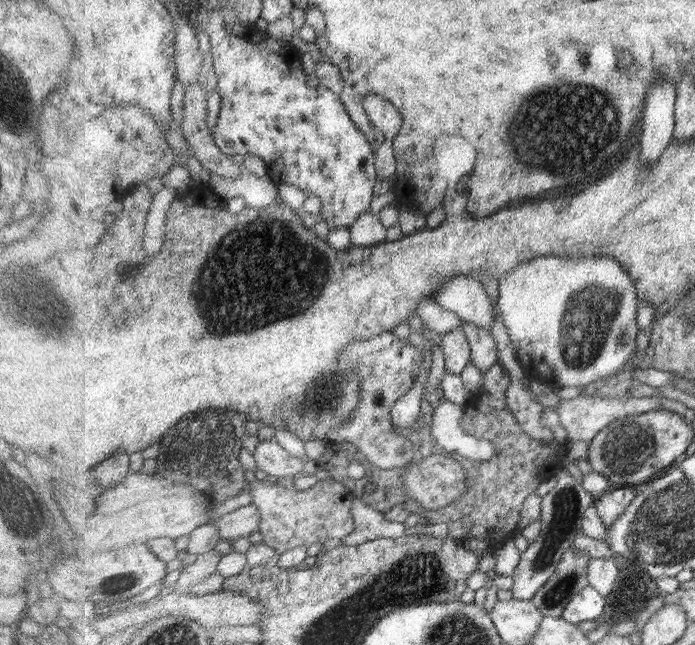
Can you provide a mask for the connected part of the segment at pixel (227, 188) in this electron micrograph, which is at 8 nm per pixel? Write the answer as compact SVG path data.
M242 171L236 178L213 177L210 184L223 200L241 197L252 209L271 206L278 188L271 176L255 177L248 171Z

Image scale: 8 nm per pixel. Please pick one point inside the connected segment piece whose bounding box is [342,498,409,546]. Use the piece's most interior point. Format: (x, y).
(371, 524)

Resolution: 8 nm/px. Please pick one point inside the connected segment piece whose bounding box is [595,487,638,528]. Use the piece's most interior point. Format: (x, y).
(611, 506)

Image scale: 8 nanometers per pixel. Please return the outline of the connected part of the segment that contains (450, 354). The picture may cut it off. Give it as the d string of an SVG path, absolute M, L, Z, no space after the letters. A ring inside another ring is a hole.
M463 328L443 335L442 349L446 354L447 372L461 375L472 363L472 348Z

